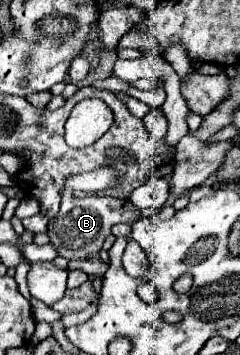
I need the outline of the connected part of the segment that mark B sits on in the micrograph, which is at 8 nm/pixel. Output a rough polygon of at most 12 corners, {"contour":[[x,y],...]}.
{"contour":[[63,195],[47,235],[61,257],[93,259],[117,223],[127,199]]}

